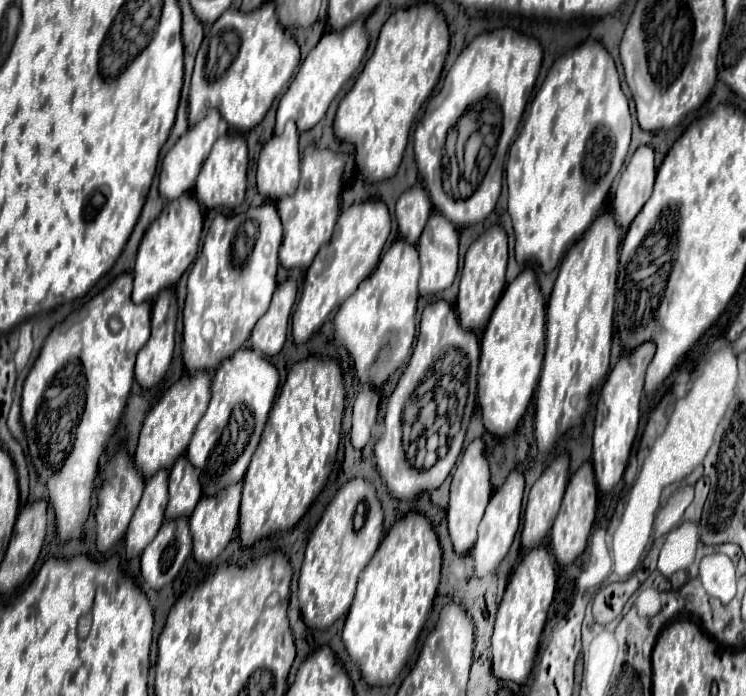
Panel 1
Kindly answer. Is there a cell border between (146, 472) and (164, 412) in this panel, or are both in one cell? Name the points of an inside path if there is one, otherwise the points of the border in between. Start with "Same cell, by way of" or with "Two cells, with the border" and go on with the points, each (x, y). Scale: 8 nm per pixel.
Same cell, by way of (151, 463), (163, 430)

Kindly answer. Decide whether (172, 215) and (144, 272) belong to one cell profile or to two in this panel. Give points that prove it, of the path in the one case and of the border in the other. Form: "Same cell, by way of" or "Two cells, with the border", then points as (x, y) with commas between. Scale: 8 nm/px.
Same cell, by way of (149, 269)

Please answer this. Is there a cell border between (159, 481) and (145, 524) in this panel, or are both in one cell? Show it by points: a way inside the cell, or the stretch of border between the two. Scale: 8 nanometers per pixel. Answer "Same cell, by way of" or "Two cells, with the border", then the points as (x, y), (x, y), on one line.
Same cell, by way of (150, 516)

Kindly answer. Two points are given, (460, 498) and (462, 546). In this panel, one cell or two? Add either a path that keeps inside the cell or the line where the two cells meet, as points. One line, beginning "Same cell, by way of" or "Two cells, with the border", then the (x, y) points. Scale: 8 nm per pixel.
Same cell, by way of (464, 522)

